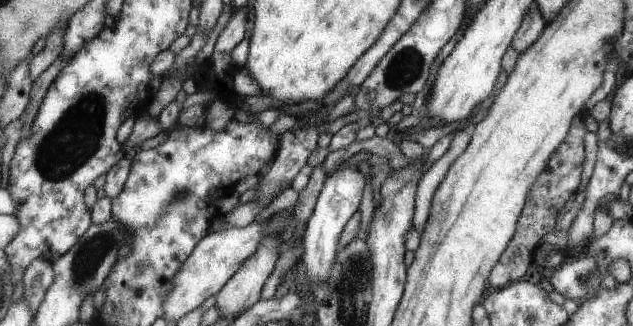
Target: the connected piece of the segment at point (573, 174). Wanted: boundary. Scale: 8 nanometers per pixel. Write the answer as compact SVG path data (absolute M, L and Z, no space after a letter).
M582 115L577 117L577 121L572 121L573 129L569 128L569 137L564 137L565 141L560 143L561 149L557 149L557 153L549 157L549 169L545 169L545 173L540 173L541 181L533 185L533 193L529 193L529 201L525 200L520 219L516 221L516 231L508 241L501 261L497 261L497 269L493 269L493 277L489 277L489 285L495 290L517 281L527 271L527 265L531 263L531 249L539 243L539 239L545 233L553 231L559 209L565 205L569 195L577 189L581 163L583 163L583 135L587 133L584 124L586 120L587 116Z

